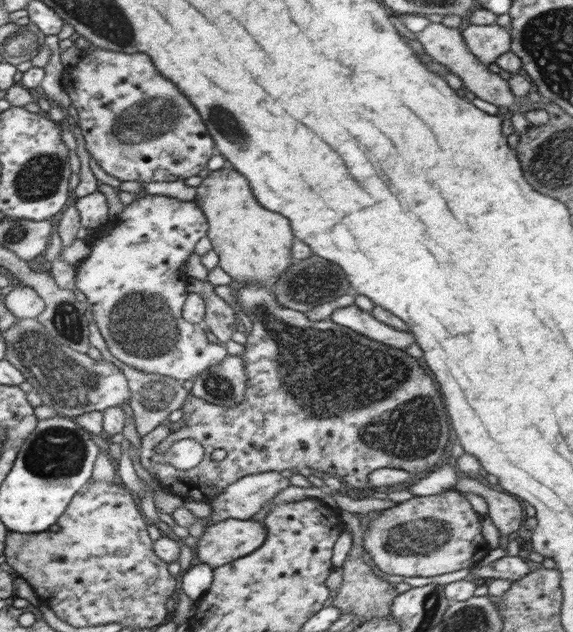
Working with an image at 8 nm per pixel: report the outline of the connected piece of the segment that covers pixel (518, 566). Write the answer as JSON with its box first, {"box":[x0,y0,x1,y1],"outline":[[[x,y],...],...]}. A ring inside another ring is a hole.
{"box":[471,556,530,582],"outline":[[[504,556],[482,568],[472,567],[471,573],[476,574],[479,582],[493,579],[509,579],[511,582],[522,579],[530,573],[530,567],[519,556]]]}

